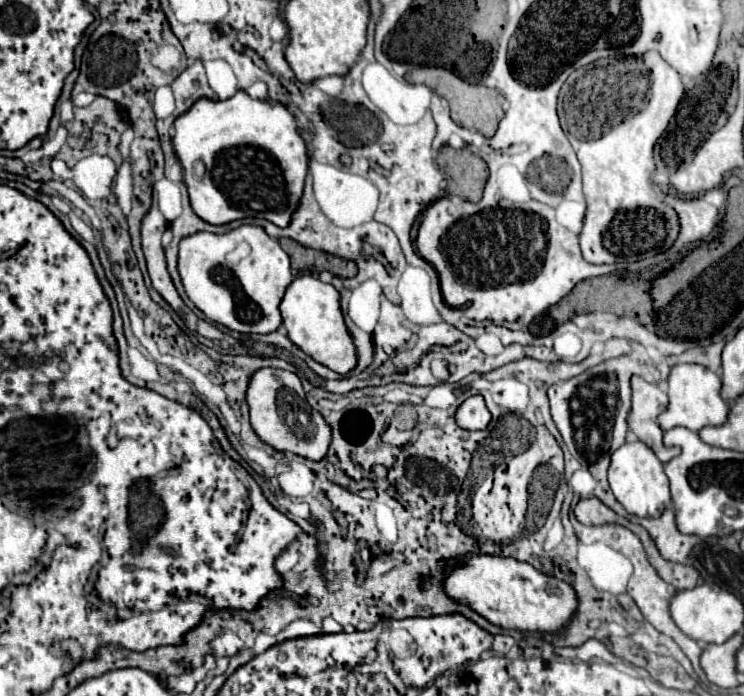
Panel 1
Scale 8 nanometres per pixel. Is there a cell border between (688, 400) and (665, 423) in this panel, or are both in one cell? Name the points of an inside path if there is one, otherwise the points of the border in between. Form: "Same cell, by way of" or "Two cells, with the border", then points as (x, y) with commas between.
Same cell, by way of (676, 408)

